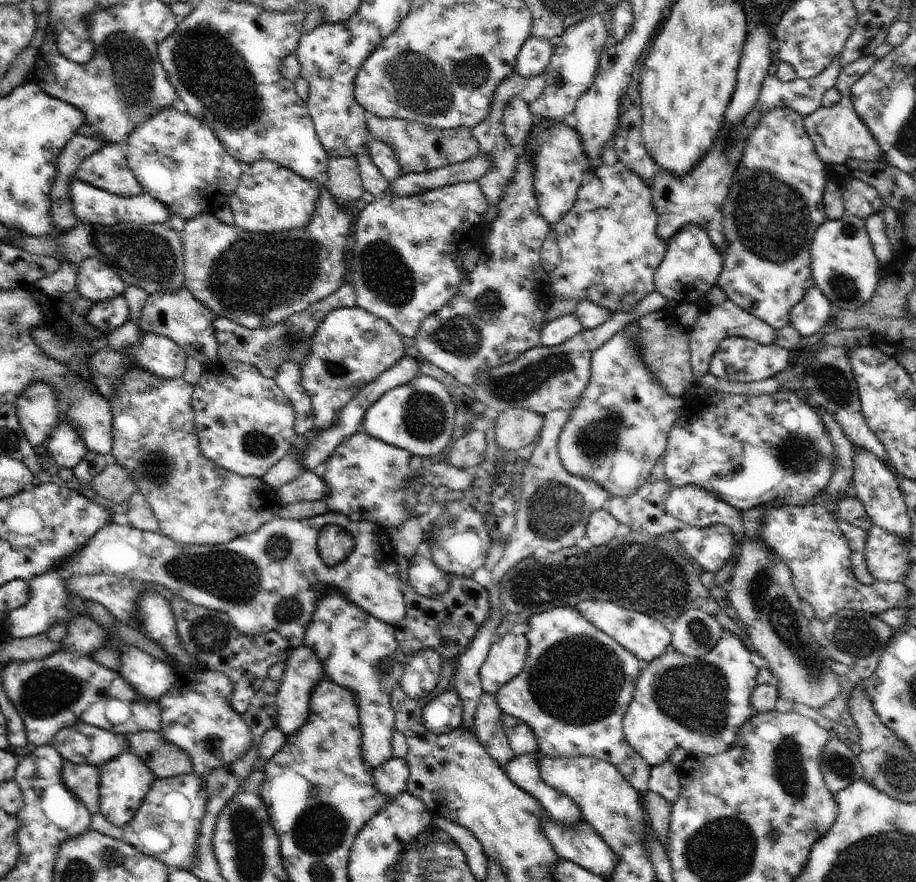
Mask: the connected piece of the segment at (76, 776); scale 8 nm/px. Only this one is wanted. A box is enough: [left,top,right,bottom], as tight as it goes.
[62,761,101,815]

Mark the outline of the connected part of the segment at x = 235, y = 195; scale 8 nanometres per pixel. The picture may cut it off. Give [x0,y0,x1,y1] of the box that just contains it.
[227,161,321,234]

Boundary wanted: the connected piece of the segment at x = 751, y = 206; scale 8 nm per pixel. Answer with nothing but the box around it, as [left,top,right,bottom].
[717,108,828,331]

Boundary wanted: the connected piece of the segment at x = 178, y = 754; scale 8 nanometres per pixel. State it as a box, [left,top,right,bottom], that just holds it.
[127,731,192,779]

